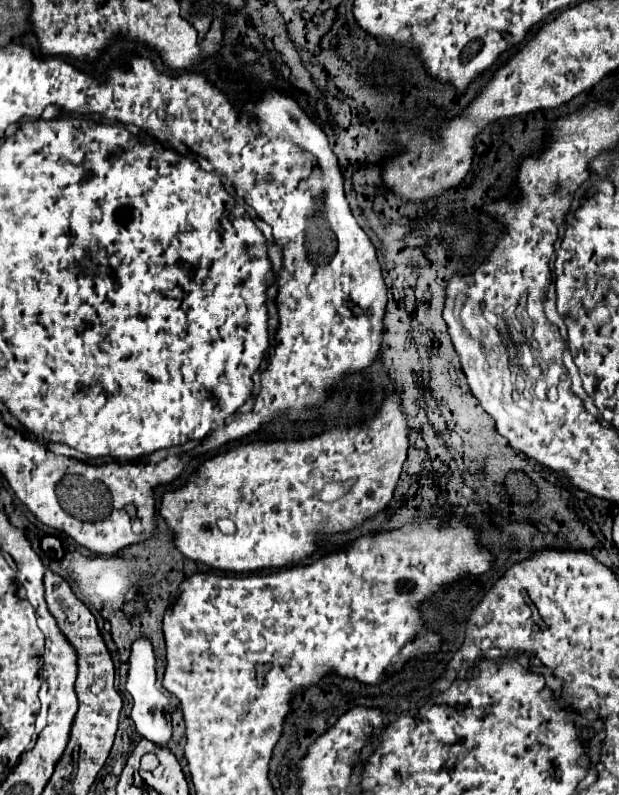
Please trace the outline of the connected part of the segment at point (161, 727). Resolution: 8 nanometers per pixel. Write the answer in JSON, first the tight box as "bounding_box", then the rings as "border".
{"bounding_box":[126,637,172,747],"border":[[[146,637],[136,639],[132,645],[132,653],[130,653],[130,671],[128,671],[128,681],[126,681],[126,689],[134,701],[130,717],[136,725],[136,731],[142,737],[156,743],[158,747],[166,747],[168,741],[172,739],[172,723],[170,723],[170,715],[168,715],[170,699],[156,685],[156,669],[154,667],[156,667],[156,659],[154,659],[154,649],[152,649],[150,641]]]}

